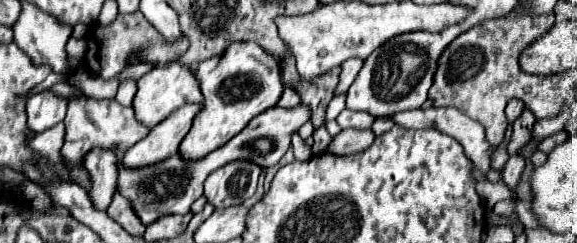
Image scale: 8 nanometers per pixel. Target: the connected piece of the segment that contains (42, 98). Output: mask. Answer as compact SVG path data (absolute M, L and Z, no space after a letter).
M40 92L32 96L26 102L26 116L28 116L28 128L32 132L44 132L58 122L64 120L68 100L60 98L52 92Z

